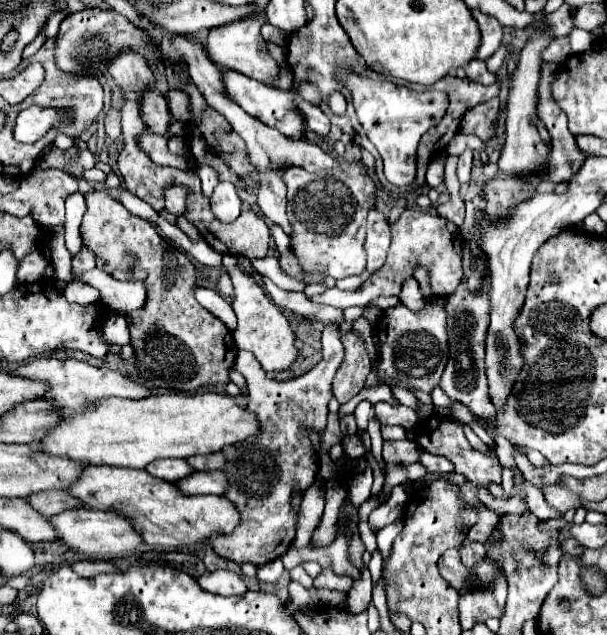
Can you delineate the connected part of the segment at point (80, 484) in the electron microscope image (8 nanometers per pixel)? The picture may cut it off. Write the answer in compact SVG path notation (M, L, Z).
M90 466L82 472L82 478L68 488L68 492L80 498L86 508L114 510L126 516L148 546L178 548L210 542L214 534L232 534L232 530L240 524L238 508L226 496L186 496L176 488L176 484L152 478L146 470Z

